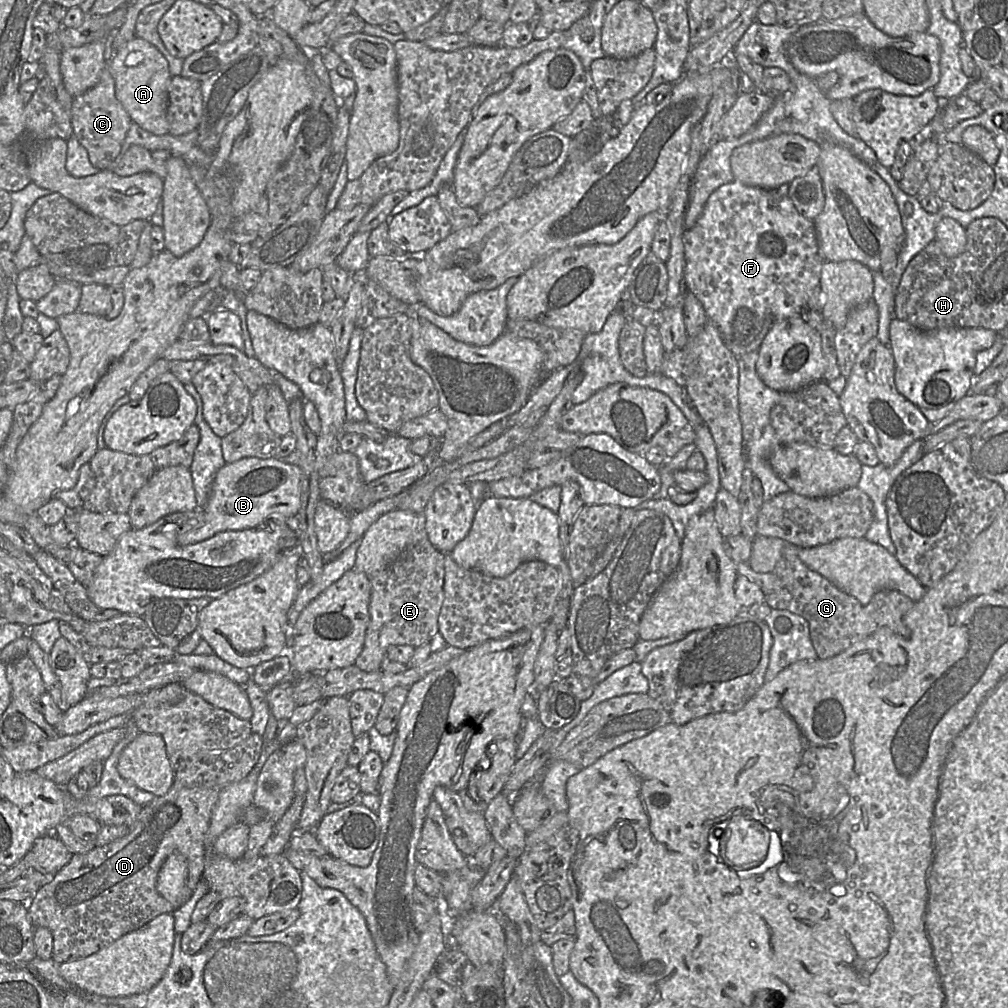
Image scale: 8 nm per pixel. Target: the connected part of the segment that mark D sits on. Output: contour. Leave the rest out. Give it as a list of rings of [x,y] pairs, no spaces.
[[[218,785],[193,788],[171,788],[164,795],[156,796],[142,806],[128,833],[104,846],[73,854],[53,879],[42,886],[27,903],[28,913],[35,929],[48,928],[53,936],[52,960],[63,962],[87,957],[109,945],[122,935],[151,921],[159,914],[173,912],[173,906],[156,889],[159,870],[172,853],[183,854],[188,862],[188,885],[194,892],[202,879],[207,853],[206,833],[211,812],[222,787]]]

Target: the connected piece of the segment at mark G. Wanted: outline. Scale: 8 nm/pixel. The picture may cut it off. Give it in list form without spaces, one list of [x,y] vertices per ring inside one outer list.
[[[785,543],[781,558],[772,572],[777,579],[777,588],[764,595],[764,602],[771,609],[787,610],[807,621],[817,658],[836,656],[882,627],[896,629],[905,638],[910,636],[910,630],[903,625],[903,617],[913,607],[911,599],[896,590],[884,589],[876,592],[867,604],[862,604],[810,570],[798,558],[798,549],[791,543]]]

